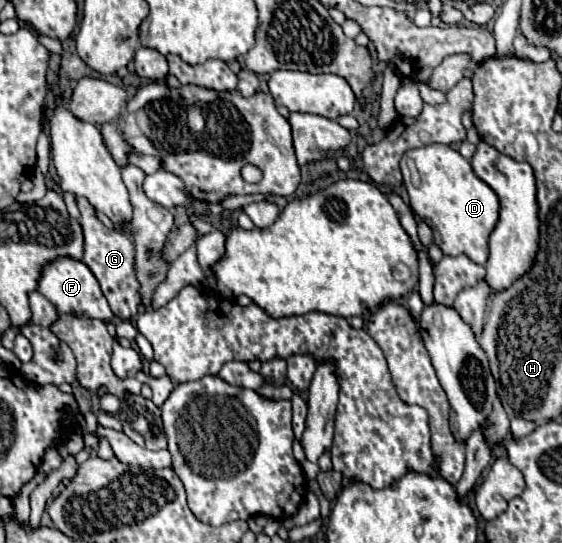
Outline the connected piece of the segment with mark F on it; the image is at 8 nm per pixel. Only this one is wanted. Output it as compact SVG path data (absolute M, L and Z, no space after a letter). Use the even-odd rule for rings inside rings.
M57 258L49 266L45 266L45 270L41 272L41 278L39 278L39 292L49 302L53 302L59 312L73 314L73 316L79 316L79 318L97 318L97 320L103 320L103 322L111 322L115 318L109 304L107 304L107 298L103 296L103 292L99 288L97 278L79 260Z

